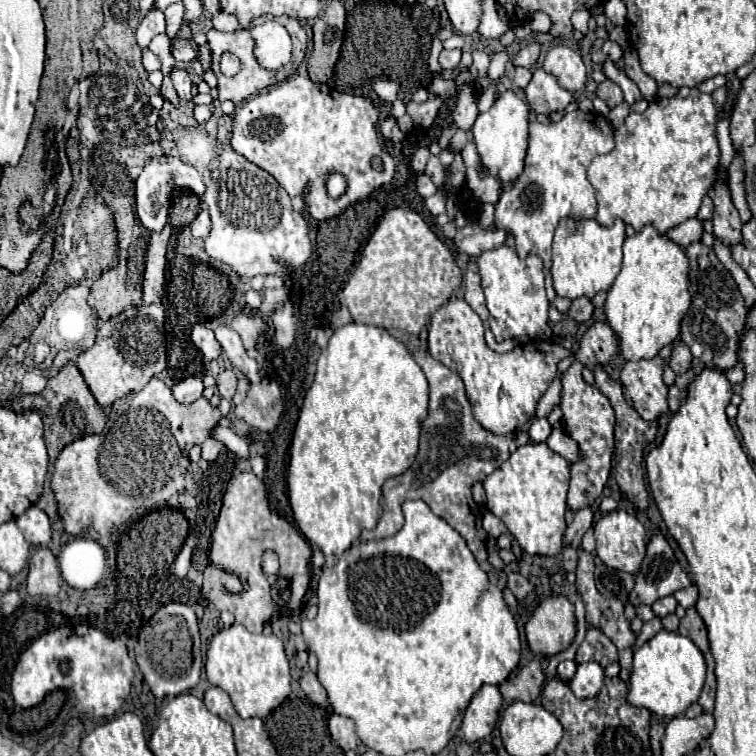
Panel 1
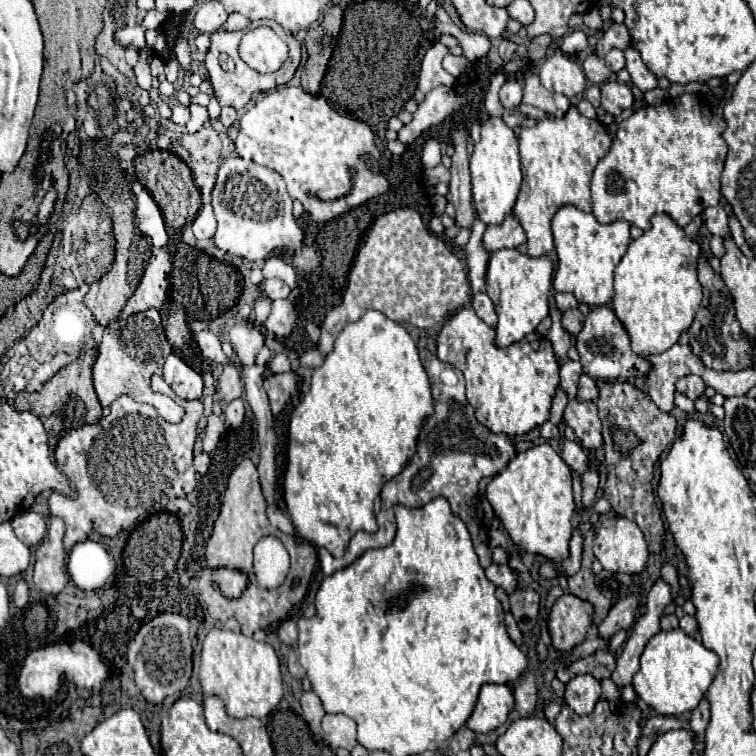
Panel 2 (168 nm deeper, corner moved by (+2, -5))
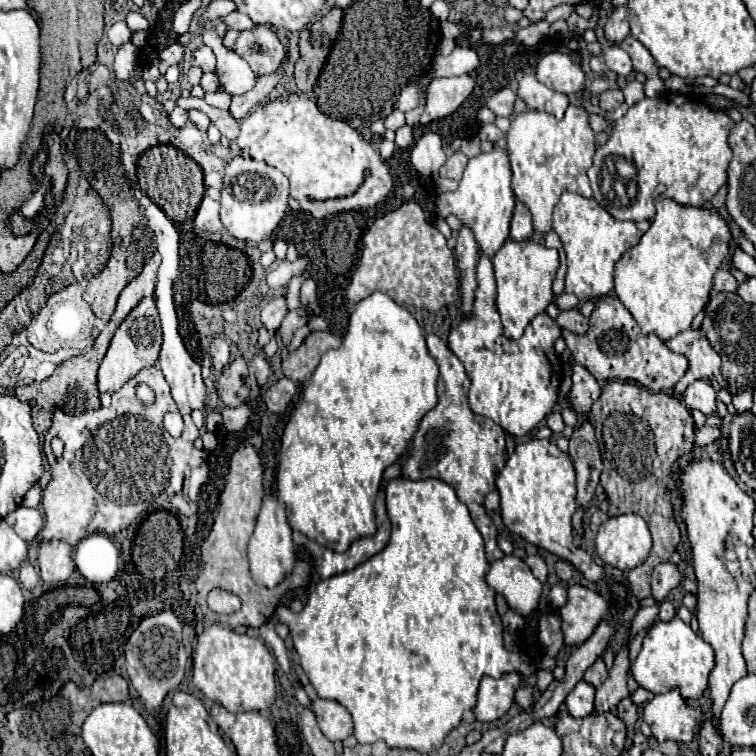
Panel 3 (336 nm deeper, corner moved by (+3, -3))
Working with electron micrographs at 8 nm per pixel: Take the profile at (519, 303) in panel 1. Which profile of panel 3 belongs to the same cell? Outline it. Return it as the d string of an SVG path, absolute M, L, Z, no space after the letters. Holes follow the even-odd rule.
M507 240L493 256L493 268L497 278L497 308L505 328L505 336L517 340L533 316L545 312L553 300L551 284L559 268L559 252L547 248L535 240Z

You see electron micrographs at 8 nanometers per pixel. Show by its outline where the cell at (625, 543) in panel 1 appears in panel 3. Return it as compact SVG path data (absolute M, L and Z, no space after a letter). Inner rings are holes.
M623 514L599 526L595 548L603 564L627 572L647 560L651 552L651 534L641 516Z

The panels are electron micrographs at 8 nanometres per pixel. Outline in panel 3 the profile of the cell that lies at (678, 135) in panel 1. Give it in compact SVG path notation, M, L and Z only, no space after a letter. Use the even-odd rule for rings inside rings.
M663 94L659 98L639 100L625 116L615 120L607 144L597 148L593 156L593 166L587 172L593 198L613 218L633 222L651 220L655 216L655 202L663 198L701 206L727 182L727 168L733 156L727 138L733 124L727 112L709 110L697 96ZM617 156L623 156L637 168L633 194L629 194L627 184L617 174Z

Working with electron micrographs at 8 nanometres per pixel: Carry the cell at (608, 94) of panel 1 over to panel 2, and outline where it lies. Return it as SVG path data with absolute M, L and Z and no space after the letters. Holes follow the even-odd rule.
M604 82L600 86L602 90L602 98L600 98L600 104L606 112L610 114L620 114L622 110L630 108L634 98L632 98L632 92L626 84L620 84L620 82Z

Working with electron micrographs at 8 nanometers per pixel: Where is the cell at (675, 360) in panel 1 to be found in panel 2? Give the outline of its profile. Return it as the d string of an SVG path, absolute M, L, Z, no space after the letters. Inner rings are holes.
M686 374L686 376L678 378L678 382L676 382L676 390L686 394L690 400L700 396L704 392L704 388L706 388L704 380L700 376L696 376L696 374Z

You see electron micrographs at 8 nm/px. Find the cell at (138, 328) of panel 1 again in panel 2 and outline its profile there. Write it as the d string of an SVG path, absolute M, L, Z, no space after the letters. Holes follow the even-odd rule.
M156 308L132 314L126 320L110 322L98 344L98 356L92 366L94 390L100 404L106 408L122 394L128 394L136 402L152 402L150 378L164 364L170 352L172 348L164 336L164 328Z

